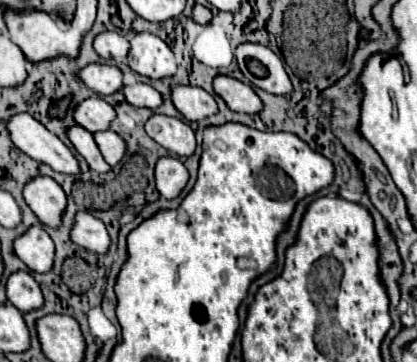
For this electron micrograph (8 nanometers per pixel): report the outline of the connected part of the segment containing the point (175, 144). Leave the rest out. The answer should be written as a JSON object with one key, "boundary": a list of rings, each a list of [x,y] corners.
{"boundary":[[[152,115],[146,123],[146,133],[176,157],[190,157],[196,151],[196,135],[192,127],[176,117]]]}

